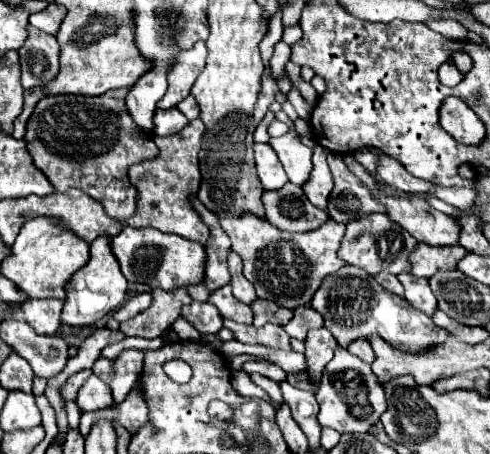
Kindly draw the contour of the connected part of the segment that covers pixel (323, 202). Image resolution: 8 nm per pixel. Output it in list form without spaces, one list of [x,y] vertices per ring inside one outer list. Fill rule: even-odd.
[[[320,145],[314,147],[314,159],[312,159],[314,169],[312,169],[310,179],[304,185],[304,193],[310,199],[310,203],[318,205],[318,209],[322,209],[322,211],[326,211],[328,195],[332,191],[332,175],[330,175],[328,163],[326,163],[326,155],[328,155],[326,149],[322,149]]]

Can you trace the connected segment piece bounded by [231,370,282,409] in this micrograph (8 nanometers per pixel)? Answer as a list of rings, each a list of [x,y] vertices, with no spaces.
[[[244,370],[237,371],[232,375],[231,384],[234,390],[242,396],[249,398],[260,398],[264,401],[268,401],[274,409],[280,409],[280,405],[282,405],[282,403],[270,401],[270,397],[266,394],[266,392],[255,385]]]

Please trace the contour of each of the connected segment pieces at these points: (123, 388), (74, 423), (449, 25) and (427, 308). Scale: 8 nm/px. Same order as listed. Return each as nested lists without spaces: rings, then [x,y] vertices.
[[[126,349],[114,359],[110,387],[116,405],[120,405],[124,397],[130,393],[132,385],[136,385],[140,371],[142,371],[142,351],[138,349]]]
[[[66,401],[66,412],[68,417],[69,428],[76,429],[80,425],[80,409],[75,401]]]
[[[436,19],[436,21],[428,23],[428,27],[432,31],[436,31],[436,33],[440,33],[440,35],[444,35],[448,39],[456,39],[456,41],[466,41],[466,35],[468,35],[466,27],[462,27],[458,21],[452,21],[452,19],[448,19],[448,21]]]
[[[400,273],[398,279],[404,285],[404,291],[406,291],[404,297],[406,297],[406,301],[412,307],[416,307],[416,309],[420,309],[420,311],[424,311],[426,315],[432,317],[434,311],[438,309],[438,305],[436,305],[434,293],[430,291],[428,281],[426,279],[416,279],[412,273]]]

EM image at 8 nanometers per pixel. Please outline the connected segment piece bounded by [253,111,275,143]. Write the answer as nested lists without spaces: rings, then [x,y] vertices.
[[[268,111],[259,125],[256,127],[253,139],[255,143],[267,143],[269,140],[268,126],[275,119],[275,114]]]

